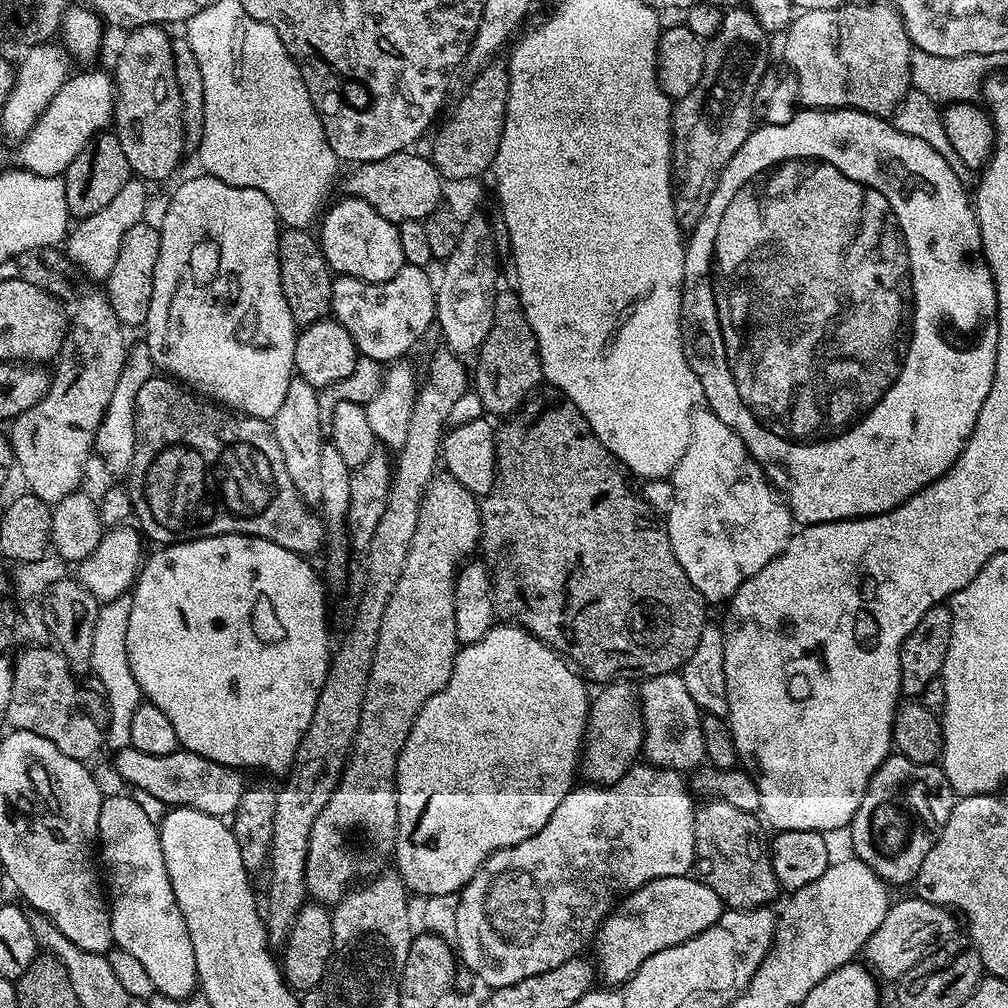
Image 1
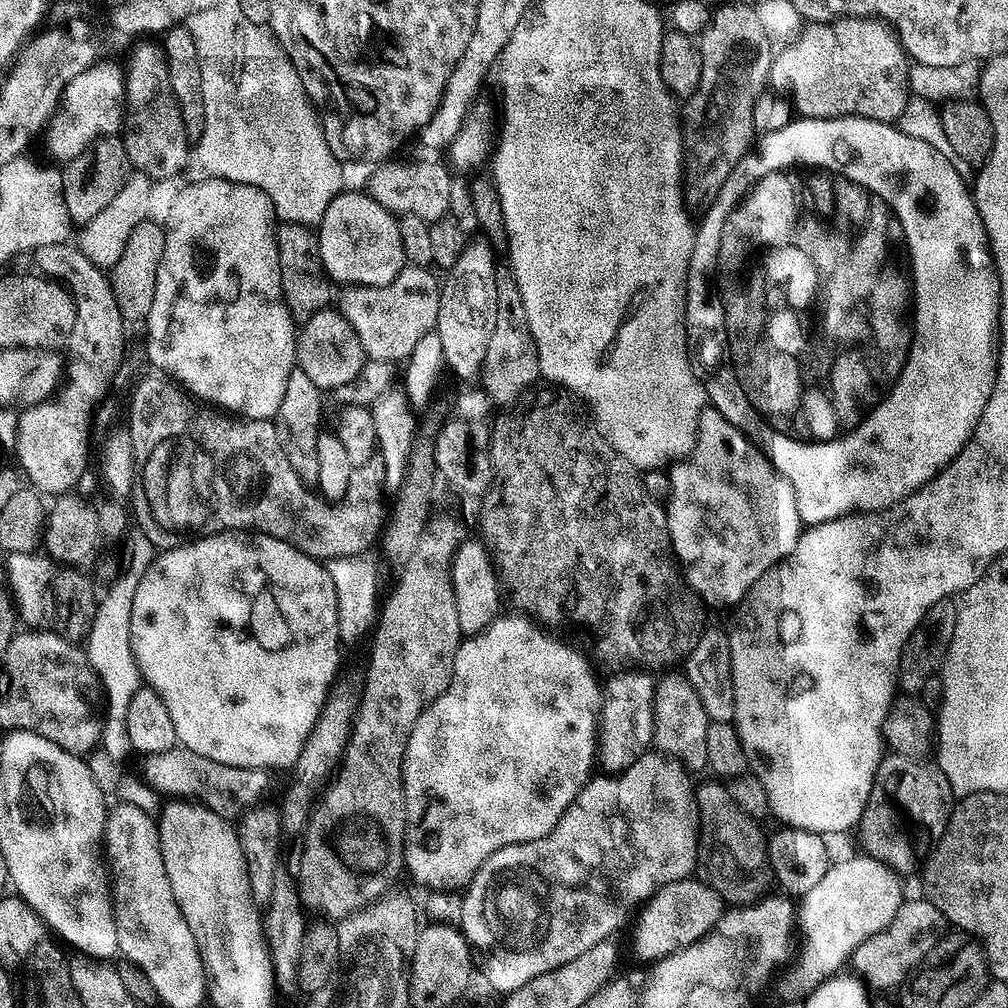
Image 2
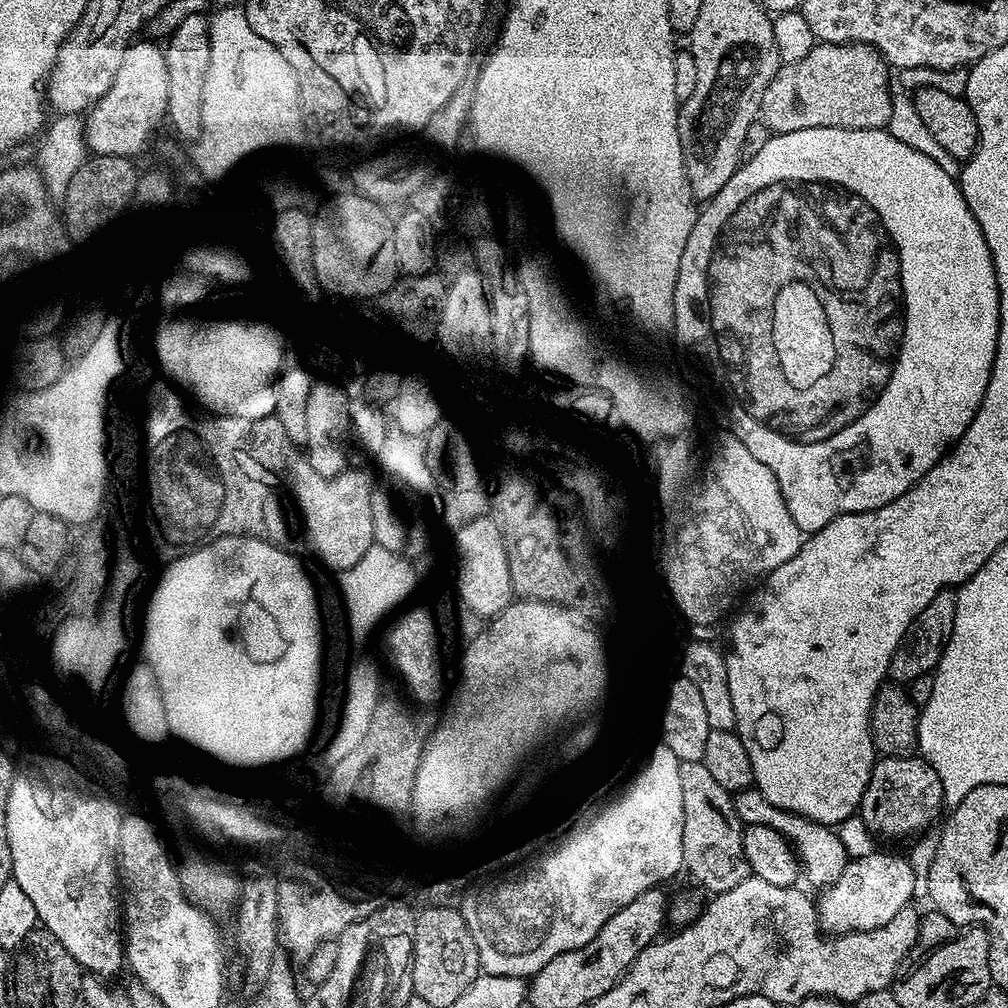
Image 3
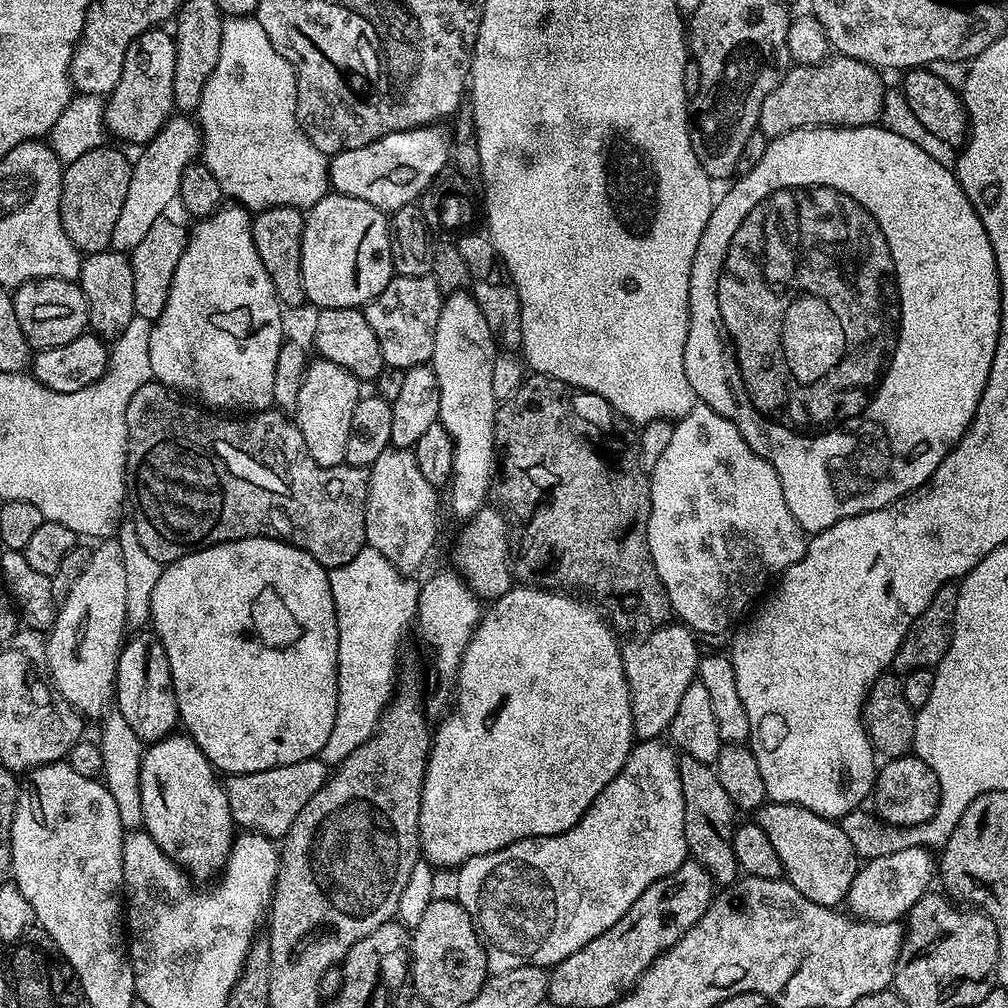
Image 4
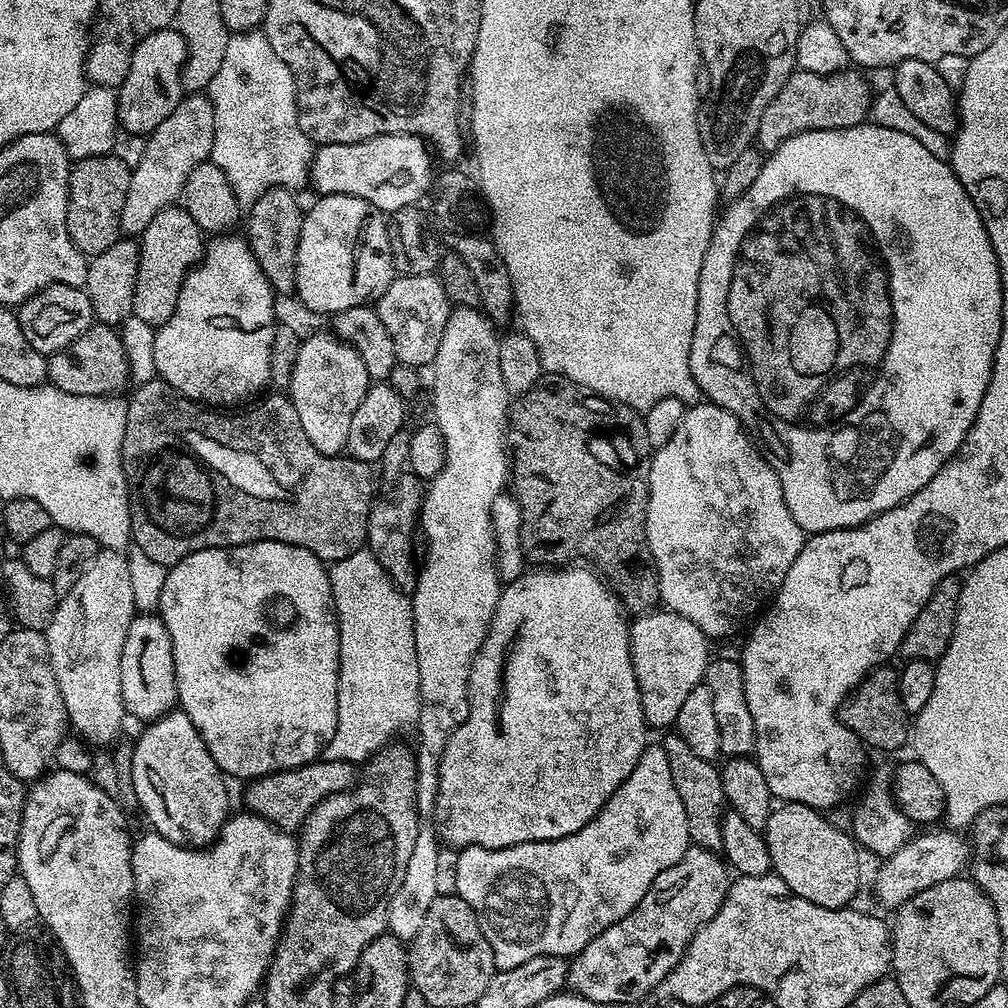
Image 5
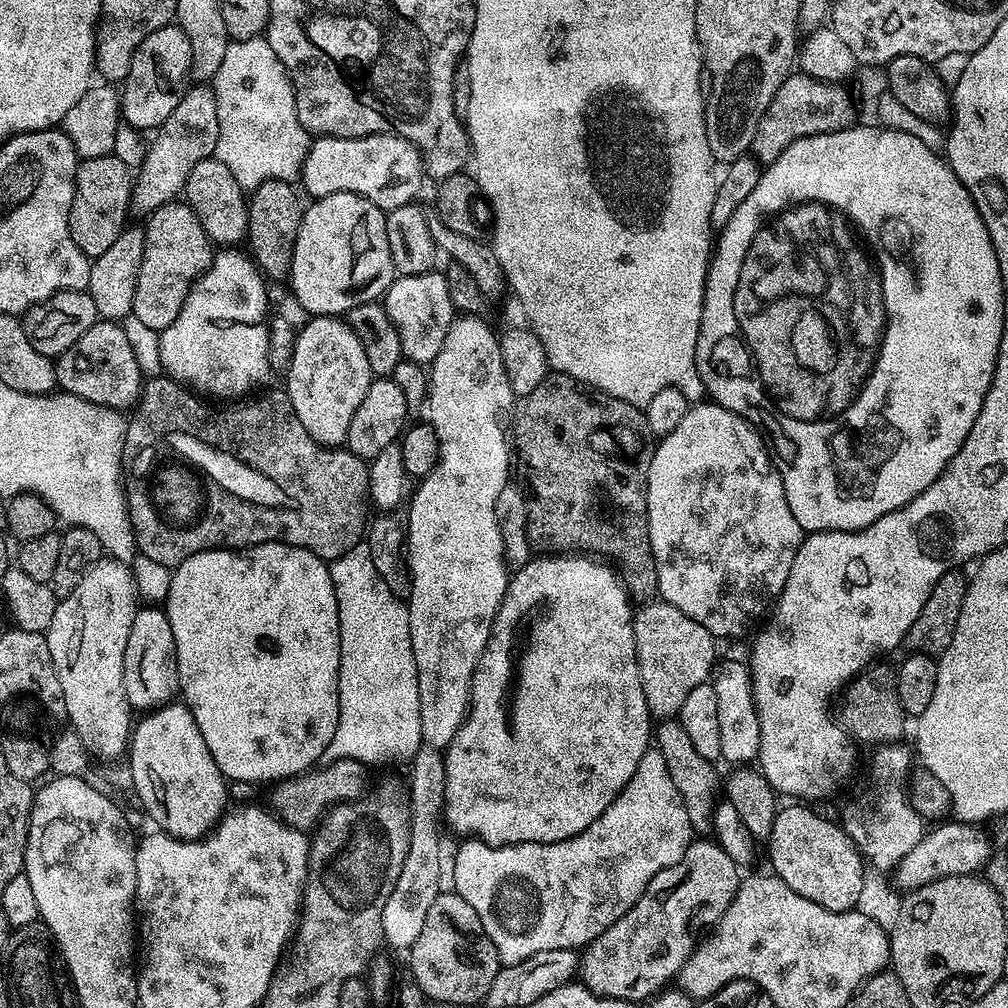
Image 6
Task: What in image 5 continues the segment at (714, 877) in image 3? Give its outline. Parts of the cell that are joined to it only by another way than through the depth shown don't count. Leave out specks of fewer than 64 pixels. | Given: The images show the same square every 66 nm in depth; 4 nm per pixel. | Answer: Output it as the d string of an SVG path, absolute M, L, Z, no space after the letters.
M675 734L668 735L662 740L662 746L670 758L670 774L674 778L674 786L678 789L678 798L682 798L682 807L686 809L689 841L695 847L708 848L711 852L719 853L722 849L720 821L722 809L726 804L720 768L713 761L698 758L698 754L690 750L689 744L682 737Z

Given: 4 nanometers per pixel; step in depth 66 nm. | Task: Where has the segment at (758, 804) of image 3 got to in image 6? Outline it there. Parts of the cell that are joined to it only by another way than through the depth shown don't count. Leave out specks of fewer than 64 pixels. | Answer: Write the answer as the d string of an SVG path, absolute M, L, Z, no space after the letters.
M792 802L789 808L781 807L774 818L774 830L766 841L768 856L772 859L771 871L794 894L818 902L826 910L851 912L861 893L866 861L834 819L819 816L812 808L803 808L803 803Z

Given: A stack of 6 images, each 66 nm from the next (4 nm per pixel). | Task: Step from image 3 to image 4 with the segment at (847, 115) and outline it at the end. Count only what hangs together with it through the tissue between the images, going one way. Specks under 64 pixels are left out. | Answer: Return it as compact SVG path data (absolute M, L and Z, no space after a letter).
M839 54L829 55L820 64L793 66L766 94L758 128L769 138L799 128L863 128L880 119L886 83L872 65Z

